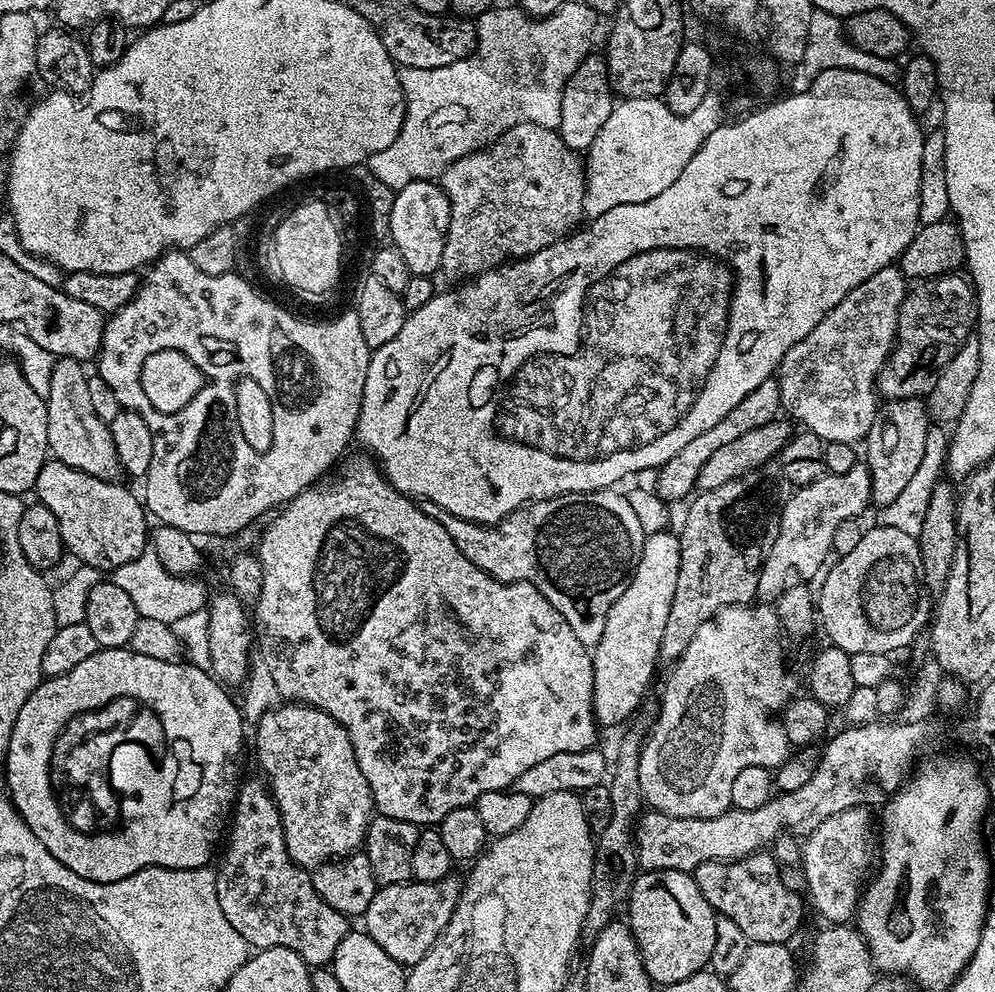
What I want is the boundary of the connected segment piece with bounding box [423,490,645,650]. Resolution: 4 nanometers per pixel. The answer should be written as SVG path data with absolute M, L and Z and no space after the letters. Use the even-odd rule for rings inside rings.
M620 490L602 492L571 492L565 496L555 496L545 500L533 500L531 504L514 510L499 524L475 524L469 520L450 514L450 510L442 510L442 506L425 503L423 510L434 518L434 522L442 522L446 526L446 534L454 538L454 546L474 566L486 574L490 574L503 584L526 582L533 584L541 594L570 622L570 630L574 630L578 642L590 650L602 638L602 630L606 630L606 613L618 598L622 598L622 590L632 580L632 571L640 561L644 549L645 533L633 507L628 503L625 493Z

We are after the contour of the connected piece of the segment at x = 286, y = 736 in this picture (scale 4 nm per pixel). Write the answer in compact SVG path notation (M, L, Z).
M284 702L275 708L270 708L254 724L254 730L256 730L256 760L260 763L261 770L264 771L262 773L263 779L266 781L271 798L278 808L282 830L286 838L288 857L302 868L315 870L322 864L335 862L345 856L351 856L364 843L364 835L368 832L368 822L374 815L374 805L370 794L370 786L366 782L366 777L362 774L362 769L358 766L358 758L354 758L354 746L350 742L350 734L346 734L346 730L342 725L334 718L330 718L328 712L323 712L317 708L312 708L309 704L299 702Z

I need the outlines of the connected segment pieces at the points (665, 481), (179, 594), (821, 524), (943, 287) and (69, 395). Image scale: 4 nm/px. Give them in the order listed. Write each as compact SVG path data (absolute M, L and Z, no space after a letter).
M769 378L758 382L758 386L754 390L750 390L750 394L746 394L746 398L742 398L742 402L738 402L738 406L734 406L734 410L730 410L730 414L726 414L726 418L722 418L722 422L718 422L715 426L710 426L710 430L698 434L698 438L693 438L687 446L682 446L682 450L678 454L674 454L674 458L670 458L670 462L666 462L660 467L656 495L665 502L684 499L687 501L696 488L698 474L702 474L702 466L706 466L707 460L721 446L734 442L734 438L742 438L742 434L746 434L748 430L758 430L758 426L766 426L766 422L777 419L781 412L779 379Z
M146 550L141 556L134 558L134 562L126 562L126 566L118 566L111 573L110 578L118 586L122 586L122 590L126 590L126 594L134 601L138 614L142 618L154 618L154 622L166 622L170 625L177 622L178 618L185 617L186 614L193 614L193 612L203 609L206 604L203 586L198 584L194 578L175 576L170 570L166 570L166 566L162 566L162 562L154 550Z
M858 462L846 474L821 474L808 484L801 484L795 489L796 492L787 497L784 509L780 515L778 526L778 538L774 538L774 546L770 546L770 554L760 571L758 578L757 597L764 602L775 602L781 594L793 584L808 582L817 573L819 566L826 557L833 555L832 543L834 542L835 530L843 520L855 520L863 517L863 512L872 504L872 487L870 486L870 474L868 465Z
M964 274L936 276L932 280L919 281L909 287L908 293L898 314L896 327L896 343L892 345L892 353L882 366L876 379L876 391L885 401L905 400L906 398L924 398L938 382L946 362L954 358L954 354L973 335L976 327L976 290L971 279Z
M59 357L50 374L50 394L46 397L48 405L48 451L55 459L61 460L79 472L90 474L94 478L116 480L122 469L118 462L118 450L114 450L114 438L110 438L107 423L94 414L94 405L90 402L89 373L84 372L85 365L74 358Z

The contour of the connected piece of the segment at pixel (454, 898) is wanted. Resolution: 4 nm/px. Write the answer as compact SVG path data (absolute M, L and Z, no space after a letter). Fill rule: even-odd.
M449 874L432 884L413 879L406 884L386 884L377 887L374 898L370 898L370 906L366 906L362 917L363 931L368 933L390 958L399 964L411 966L417 964L430 946L446 930L454 910L458 906L461 881L455 880L455 875Z

